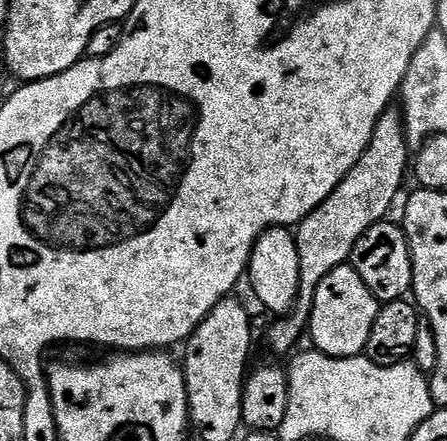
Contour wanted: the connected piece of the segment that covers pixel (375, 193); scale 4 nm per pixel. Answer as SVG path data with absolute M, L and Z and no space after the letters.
M389 107L377 119L377 127L373 127L373 135L369 139L369 147L365 147L361 159L357 159L357 163L351 168L349 175L345 175L342 183L327 196L325 203L321 203L304 221L299 222L294 230L297 255L301 259L299 297L295 301L293 308L285 315L272 320L275 322L267 329L267 345L273 352L288 352L287 354L290 354L298 346L299 339L304 336L311 319L311 308L317 291L317 283L321 283L321 279L325 279L325 275L329 275L329 271L333 271L337 266L348 264L357 239L361 239L361 235L365 235L365 231L369 231L369 227L373 227L390 214L387 212L390 211L391 204L394 203L395 196L398 195L399 188L403 185L403 180L406 177L408 180L409 177L409 153L407 157L407 152L409 152L409 146L407 132L403 127L403 114L398 108Z

